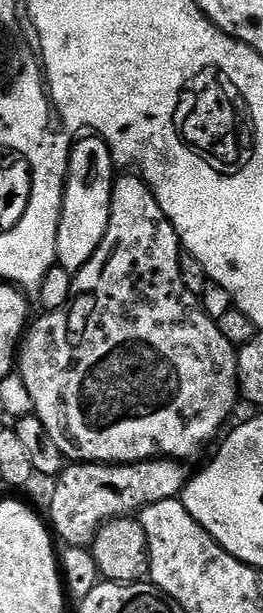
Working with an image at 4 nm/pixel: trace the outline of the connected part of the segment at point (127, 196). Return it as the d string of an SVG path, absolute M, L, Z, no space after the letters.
M125 172L113 183L111 196L111 212L109 227L101 241L101 249L91 256L85 267L73 275L73 287L69 304L63 310L42 313L37 323L28 327L23 341L19 346L19 373L23 384L27 384L27 392L31 396L33 414L47 428L51 440L59 447L59 452L65 454L70 463L104 462L106 464L124 464L126 462L150 462L153 458L171 458L174 460L190 460L213 437L217 429L229 418L237 398L239 402L239 387L237 384L237 352L238 347L232 346L219 332L217 320L207 316L201 299L196 294L187 292L187 284L183 284L181 275L181 255L183 247L177 239L171 220L159 208L153 190L136 173Z

